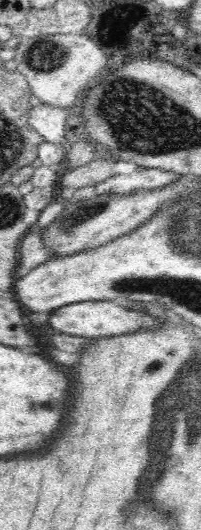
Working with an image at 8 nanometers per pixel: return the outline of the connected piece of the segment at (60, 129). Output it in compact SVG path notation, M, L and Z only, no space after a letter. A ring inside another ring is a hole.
M39 104L30 108L28 113L28 124L38 132L46 142L62 144L68 139L68 129L66 123L66 111L62 108L48 104Z

